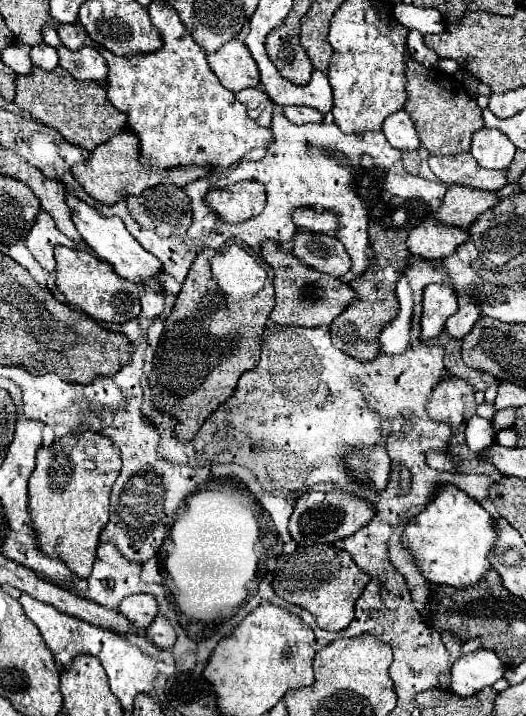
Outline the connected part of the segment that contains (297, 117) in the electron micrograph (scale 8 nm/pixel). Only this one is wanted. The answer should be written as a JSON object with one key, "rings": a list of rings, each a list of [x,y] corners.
{"rings":[[[283,107],[283,115],[295,125],[321,123],[323,121],[323,115],[311,107]]]}

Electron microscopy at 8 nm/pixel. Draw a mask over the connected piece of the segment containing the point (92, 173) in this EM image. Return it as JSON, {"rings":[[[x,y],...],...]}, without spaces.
{"rings":[[[123,131],[115,137],[111,137],[109,141],[101,143],[99,147],[95,147],[95,151],[89,155],[87,161],[81,161],[77,165],[71,167],[71,175],[75,177],[75,181],[79,181],[79,185],[101,205],[111,205],[117,203],[129,195],[139,195],[143,189],[161,185],[161,183],[175,183],[177,187],[183,187],[185,183],[191,183],[199,177],[209,175],[209,171],[197,169],[197,167],[177,167],[177,169],[155,169],[149,165],[141,165],[139,163],[139,147],[137,147],[137,139],[131,137],[131,133]]]}

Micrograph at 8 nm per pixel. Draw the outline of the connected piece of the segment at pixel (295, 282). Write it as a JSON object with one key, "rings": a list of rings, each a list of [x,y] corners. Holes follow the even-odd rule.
{"rings":[[[267,241],[267,245],[263,245],[261,257],[275,271],[275,279],[273,279],[275,307],[271,311],[271,319],[279,325],[299,325],[299,327],[329,325],[331,319],[341,315],[345,311],[345,307],[355,299],[355,291],[349,285],[341,283],[337,277],[309,269],[307,265],[303,265],[299,259],[289,255],[289,251],[281,249],[273,241]],[[275,253],[287,253],[285,257],[289,261],[281,261],[279,265],[275,265]]]}

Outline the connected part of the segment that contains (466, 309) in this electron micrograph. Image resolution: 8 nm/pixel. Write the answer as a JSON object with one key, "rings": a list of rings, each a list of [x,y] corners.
{"rings":[[[459,295],[457,305],[459,305],[457,313],[451,315],[445,321],[445,331],[453,339],[463,339],[471,331],[471,327],[475,325],[475,321],[481,317],[481,311],[479,311],[479,305],[475,301],[471,301],[471,297]]]}

